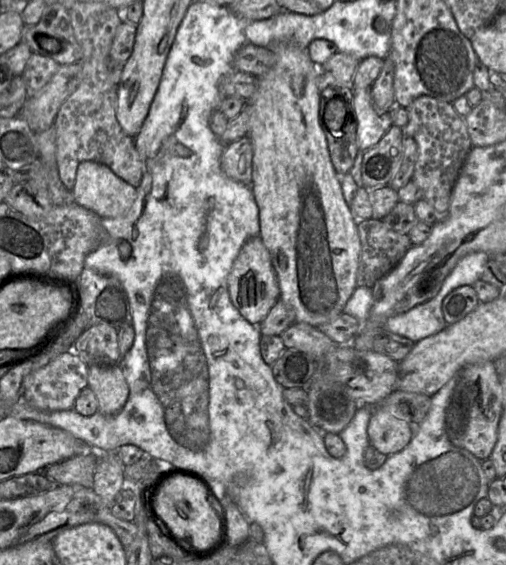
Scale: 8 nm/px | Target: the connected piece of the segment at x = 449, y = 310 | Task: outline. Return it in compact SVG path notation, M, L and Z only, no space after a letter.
M465 285L448 293L442 302L442 313L447 325L457 323L479 304L473 286Z

